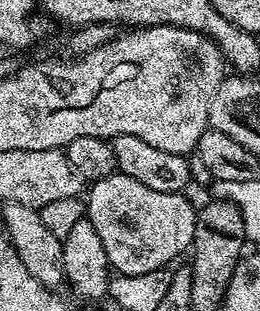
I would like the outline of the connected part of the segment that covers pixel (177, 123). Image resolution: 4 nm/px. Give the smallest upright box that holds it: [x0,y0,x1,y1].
[111,26,225,154]

